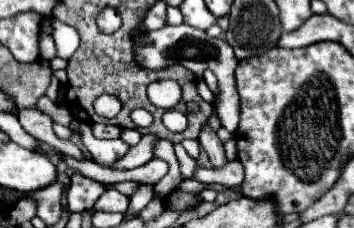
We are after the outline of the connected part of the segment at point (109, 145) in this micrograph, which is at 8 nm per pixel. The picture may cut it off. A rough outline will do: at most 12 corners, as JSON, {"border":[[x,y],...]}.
{"border":[[80,122],[85,147],[95,163],[111,167],[129,145],[121,139],[95,139]]}

